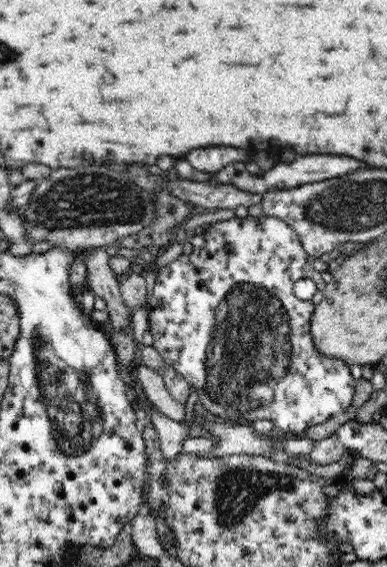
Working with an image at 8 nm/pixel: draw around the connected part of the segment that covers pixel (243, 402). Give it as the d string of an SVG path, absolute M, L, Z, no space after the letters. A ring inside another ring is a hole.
M237 216L233 219L229 219L228 221L220 221L210 226L207 226L202 234L204 236L204 247L202 249L195 249L192 253L186 255L181 254L179 257L167 264L164 267L161 267L157 273L157 277L155 279L155 285L152 289L152 293L150 293L150 301L147 302L147 311L148 311L148 320L149 320L149 331L153 335L153 347L156 348L156 351L162 356L162 359L166 362L168 366L171 366L177 373L182 375L182 378L192 387L196 392L198 392L198 400L204 407L204 409L208 410L210 418L214 417L224 417L231 422L242 421L242 419L248 419L248 415L252 413L252 421L266 419L268 421L274 422L274 426L278 427L278 429L282 429L285 433L293 433L295 435L300 435L308 430L313 425L320 425L320 423L326 423L330 417L334 417L338 415L338 413L345 412L350 404L352 403L352 399L355 394L355 387L357 385L357 380L352 377L352 373L350 371L350 365L346 363L346 361L342 359L336 359L333 357L324 356L324 354L320 354L318 352L318 348L314 346L314 342L312 341L312 334L310 334L310 317L312 317L312 313L314 313L314 303L310 300L300 300L294 292L292 291L292 287L294 287L294 283L299 279L304 279L304 277L308 277L308 279L312 279L314 283L317 285L317 290L322 291L324 287L327 285L322 278L322 274L316 269L314 269L312 257L306 253L306 250L303 248L302 242L298 237L298 234L288 225L285 221L278 219L277 217L268 217L263 216L260 219L256 217L246 217L244 219L239 219ZM225 244L233 245L231 250L226 250L224 248Z

